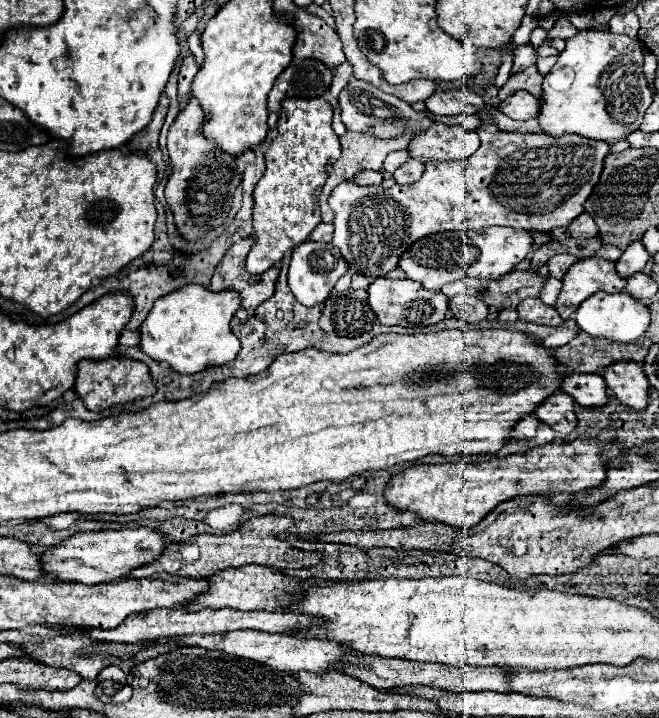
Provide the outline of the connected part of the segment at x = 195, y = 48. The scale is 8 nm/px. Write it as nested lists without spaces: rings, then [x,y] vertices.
[[[193,32],[193,34],[187,38],[187,46],[189,46],[189,50],[195,54],[197,64],[201,64],[201,60],[203,60],[203,50],[201,50],[201,32]]]

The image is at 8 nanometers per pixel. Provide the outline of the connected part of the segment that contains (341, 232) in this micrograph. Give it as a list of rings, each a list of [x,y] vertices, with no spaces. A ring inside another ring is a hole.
[[[483,120],[483,124],[479,124],[477,128],[481,146],[477,148],[477,152],[465,160],[429,160],[425,166],[423,176],[409,184],[409,186],[393,186],[393,188],[383,188],[383,186],[357,186],[355,182],[341,182],[339,186],[333,188],[331,196],[329,196],[329,206],[335,212],[333,218],[333,244],[337,248],[341,248],[341,254],[345,256],[345,260],[349,262],[349,266],[365,276],[385,276],[389,270],[397,268],[397,262],[401,258],[401,254],[419,238],[427,236],[427,234],[435,234],[435,232],[445,232],[445,230],[459,230],[459,232],[467,232],[467,230],[481,230],[487,226],[511,226],[511,228],[521,228],[521,230],[539,230],[539,232],[549,232],[557,226],[567,226],[573,218],[577,218],[583,212],[583,204],[589,198],[589,194],[593,192],[599,176],[601,176],[601,168],[603,168],[603,160],[609,154],[609,144],[599,142],[599,140],[589,140],[589,138],[581,138],[581,136],[561,136],[561,138],[553,138],[553,136],[545,136],[545,134],[517,134],[517,132],[503,132],[499,130],[495,124],[491,124],[489,120]]]

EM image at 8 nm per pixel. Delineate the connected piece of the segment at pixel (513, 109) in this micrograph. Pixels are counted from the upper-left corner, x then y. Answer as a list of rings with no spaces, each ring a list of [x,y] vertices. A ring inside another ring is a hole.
[[[515,92],[499,104],[499,110],[513,120],[529,120],[537,116],[539,100],[535,96],[529,96],[529,92]]]

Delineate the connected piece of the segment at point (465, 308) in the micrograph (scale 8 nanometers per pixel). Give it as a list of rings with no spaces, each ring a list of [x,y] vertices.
[[[459,294],[449,300],[449,310],[455,318],[461,318],[465,322],[483,322],[487,318],[487,306],[481,306],[479,298],[467,294]]]

